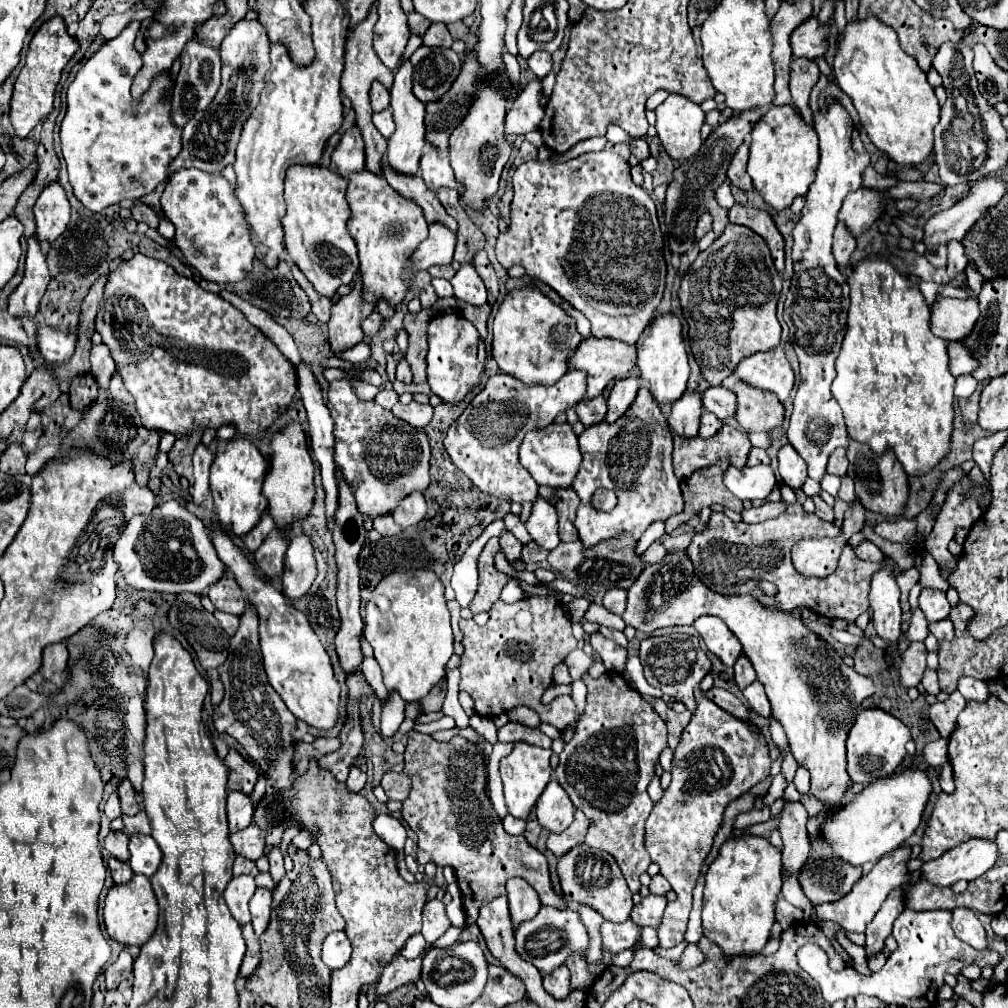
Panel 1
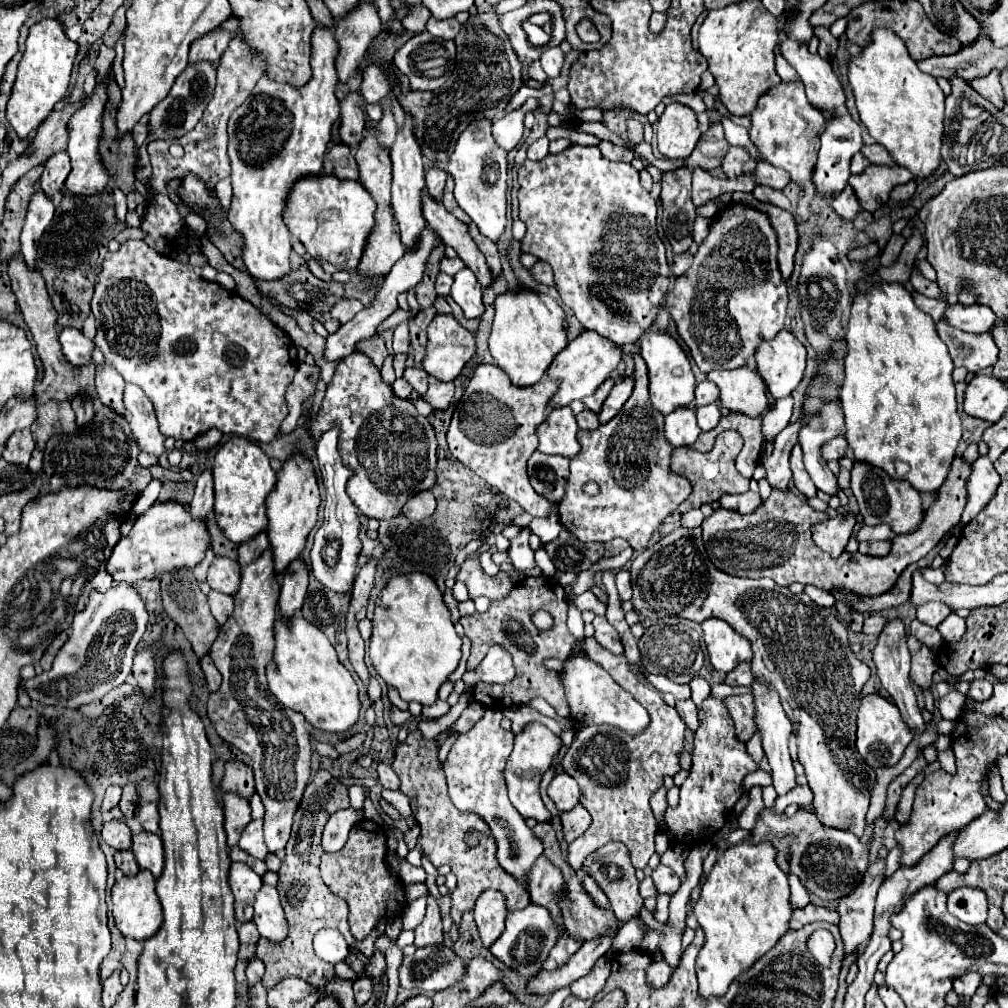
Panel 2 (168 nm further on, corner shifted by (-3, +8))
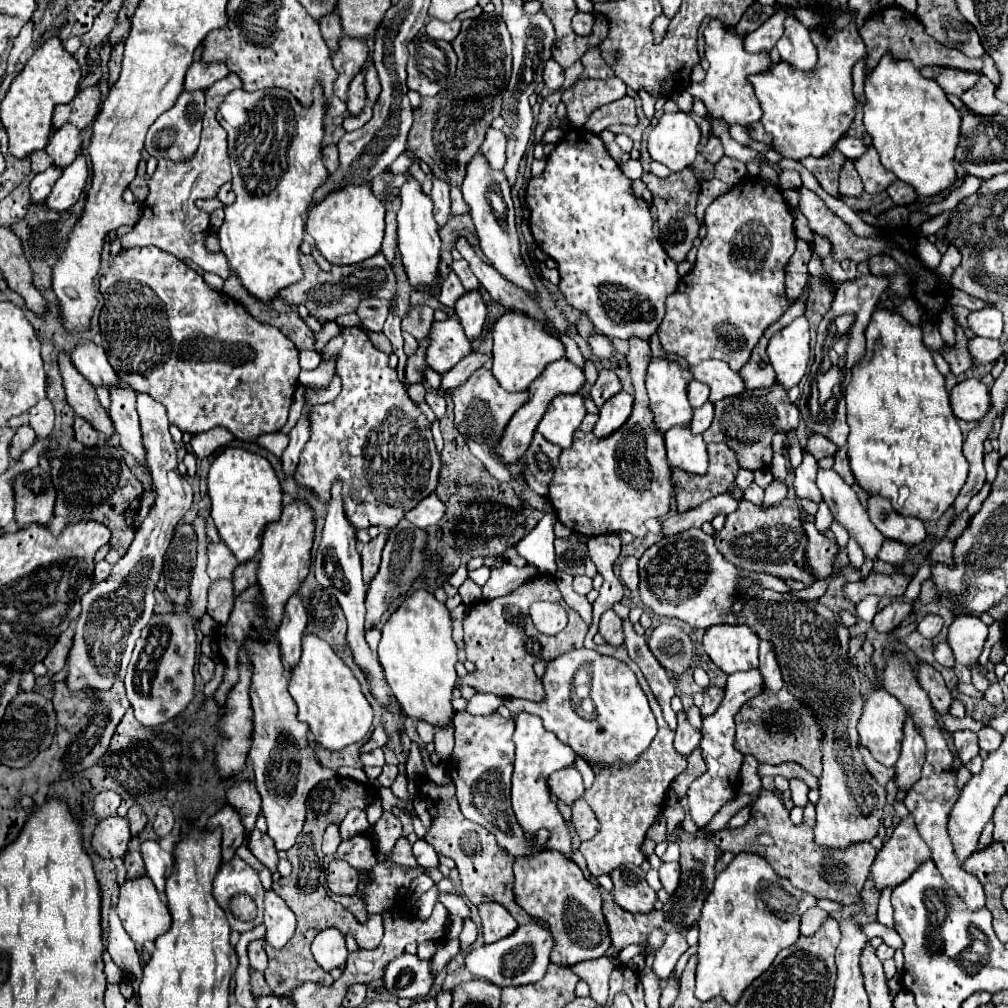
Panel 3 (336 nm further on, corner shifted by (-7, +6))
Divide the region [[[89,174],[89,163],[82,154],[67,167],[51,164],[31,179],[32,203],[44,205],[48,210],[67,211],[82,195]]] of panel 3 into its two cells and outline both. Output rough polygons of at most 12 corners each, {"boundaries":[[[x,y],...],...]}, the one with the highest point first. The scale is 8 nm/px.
{"boundaries":[[[80,154],[64,167],[44,207],[67,211],[79,200],[90,168]],[[51,164],[31,179],[33,204],[44,205],[64,167]]]}

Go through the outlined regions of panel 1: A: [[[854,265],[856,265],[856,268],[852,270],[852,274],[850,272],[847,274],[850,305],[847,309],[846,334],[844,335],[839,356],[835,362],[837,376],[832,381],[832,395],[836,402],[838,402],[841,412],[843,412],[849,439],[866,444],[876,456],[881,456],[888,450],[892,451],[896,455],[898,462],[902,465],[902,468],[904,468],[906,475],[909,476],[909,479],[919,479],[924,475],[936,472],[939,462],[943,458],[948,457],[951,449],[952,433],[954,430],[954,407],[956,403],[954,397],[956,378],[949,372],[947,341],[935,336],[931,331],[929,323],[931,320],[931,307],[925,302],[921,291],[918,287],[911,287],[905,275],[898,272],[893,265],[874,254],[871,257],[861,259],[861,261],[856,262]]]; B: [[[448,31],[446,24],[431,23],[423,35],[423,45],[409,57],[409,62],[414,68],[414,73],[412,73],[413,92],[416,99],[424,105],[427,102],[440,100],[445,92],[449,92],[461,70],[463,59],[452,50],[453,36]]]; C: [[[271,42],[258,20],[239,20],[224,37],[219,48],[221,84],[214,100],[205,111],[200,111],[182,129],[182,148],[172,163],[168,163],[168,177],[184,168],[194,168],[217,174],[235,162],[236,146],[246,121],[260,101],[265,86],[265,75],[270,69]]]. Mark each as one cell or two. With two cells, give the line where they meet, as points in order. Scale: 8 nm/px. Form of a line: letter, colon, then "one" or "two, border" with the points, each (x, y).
A: one
B: two, border (423, 45), (437, 46), (450, 48)
C: one

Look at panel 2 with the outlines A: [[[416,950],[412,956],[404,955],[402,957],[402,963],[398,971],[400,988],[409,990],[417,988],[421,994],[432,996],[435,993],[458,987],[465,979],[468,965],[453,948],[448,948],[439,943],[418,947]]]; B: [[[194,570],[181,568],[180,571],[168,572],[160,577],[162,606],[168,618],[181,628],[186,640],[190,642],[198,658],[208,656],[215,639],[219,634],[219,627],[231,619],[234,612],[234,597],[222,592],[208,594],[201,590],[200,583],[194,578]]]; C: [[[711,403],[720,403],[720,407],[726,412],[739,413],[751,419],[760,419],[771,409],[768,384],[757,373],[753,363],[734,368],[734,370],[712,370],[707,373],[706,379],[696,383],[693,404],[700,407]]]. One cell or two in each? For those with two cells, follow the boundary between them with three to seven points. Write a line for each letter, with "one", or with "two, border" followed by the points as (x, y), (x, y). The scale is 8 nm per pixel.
A: one
B: two, border (206, 594), (211, 614), (220, 624)
C: two, border (706, 379), (712, 381), (718, 388), (720, 402)

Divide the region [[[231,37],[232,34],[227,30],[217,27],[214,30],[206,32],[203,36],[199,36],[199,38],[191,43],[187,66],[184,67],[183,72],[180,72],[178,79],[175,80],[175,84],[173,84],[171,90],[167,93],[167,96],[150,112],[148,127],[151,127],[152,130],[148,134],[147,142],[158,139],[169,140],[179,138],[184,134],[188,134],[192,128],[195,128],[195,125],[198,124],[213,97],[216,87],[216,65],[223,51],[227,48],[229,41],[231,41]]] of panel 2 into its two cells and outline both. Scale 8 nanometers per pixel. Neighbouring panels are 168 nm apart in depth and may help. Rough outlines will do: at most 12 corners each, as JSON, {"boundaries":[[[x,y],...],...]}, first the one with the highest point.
{"boundaries":[[[221,27],[191,43],[188,63],[217,64],[232,34]],[[187,63],[151,110],[147,142],[195,128],[214,94],[216,63]]]}

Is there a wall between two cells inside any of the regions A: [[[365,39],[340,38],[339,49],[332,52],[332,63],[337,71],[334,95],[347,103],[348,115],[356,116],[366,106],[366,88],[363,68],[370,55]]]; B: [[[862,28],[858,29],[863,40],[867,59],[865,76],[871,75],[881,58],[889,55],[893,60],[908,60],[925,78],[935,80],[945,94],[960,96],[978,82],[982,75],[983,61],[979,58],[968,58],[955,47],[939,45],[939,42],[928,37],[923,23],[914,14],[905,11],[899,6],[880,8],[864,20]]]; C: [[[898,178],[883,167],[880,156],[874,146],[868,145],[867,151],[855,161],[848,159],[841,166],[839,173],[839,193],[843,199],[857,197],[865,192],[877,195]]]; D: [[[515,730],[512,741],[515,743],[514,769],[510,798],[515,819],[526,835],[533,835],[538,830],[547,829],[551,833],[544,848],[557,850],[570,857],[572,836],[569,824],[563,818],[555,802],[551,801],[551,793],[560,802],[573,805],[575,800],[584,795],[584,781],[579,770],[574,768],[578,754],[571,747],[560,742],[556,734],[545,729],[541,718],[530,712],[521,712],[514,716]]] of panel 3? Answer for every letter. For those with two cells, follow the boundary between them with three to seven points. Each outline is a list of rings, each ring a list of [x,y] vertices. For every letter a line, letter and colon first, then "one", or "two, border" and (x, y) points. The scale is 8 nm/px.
A: two, border (362, 71), (358, 71), (351, 78), (347, 89), (346, 101)
B: two, border (920, 70), (926, 65), (939, 65), (980, 74)
C: two, border (854, 161), (854, 167), (864, 189)
D: two, border (573, 767), (560, 767), (547, 778), (547, 787), (552, 792)

